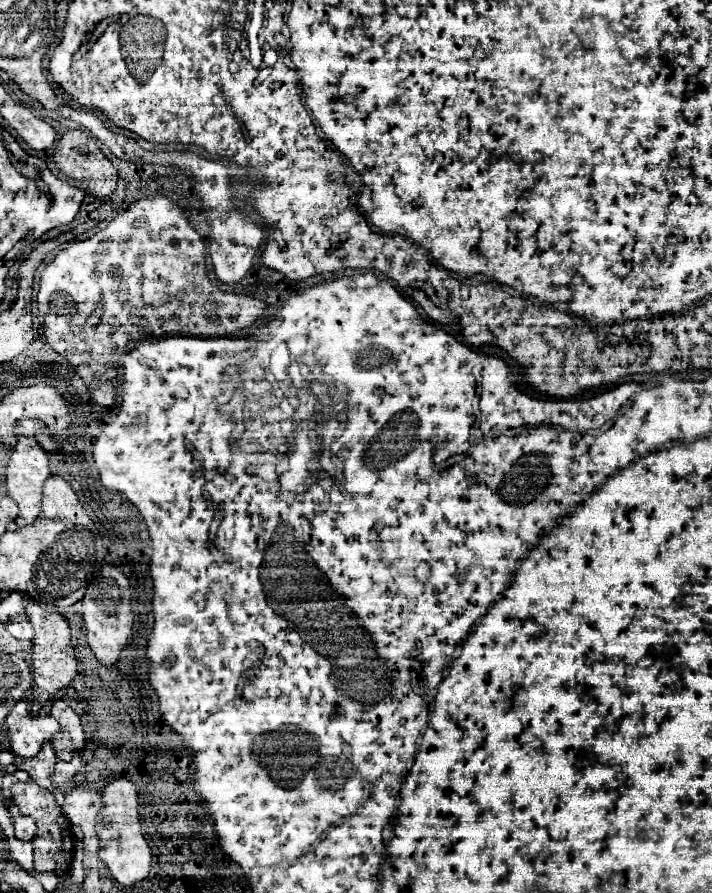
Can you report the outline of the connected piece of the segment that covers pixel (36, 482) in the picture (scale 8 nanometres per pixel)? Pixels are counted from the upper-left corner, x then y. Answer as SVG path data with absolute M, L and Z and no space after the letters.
M33 418L22 419L16 430L18 438L6 465L6 489L42 489L50 477L50 463L44 449L34 439L34 432L43 423Z

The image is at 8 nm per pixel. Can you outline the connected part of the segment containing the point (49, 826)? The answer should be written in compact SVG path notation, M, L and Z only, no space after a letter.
M28 779L26 783L14 783L12 785L12 803L20 809L20 815L28 815L36 823L36 833L34 833L34 839L32 839L32 845L34 845L34 863L36 863L36 859L42 861L42 859L58 855L64 861L64 865L60 865L54 873L58 877L62 877L64 873L68 873L70 871L70 863L72 863L72 855L74 855L72 823L64 817L64 813L58 807L54 795L48 789L36 785L32 779Z

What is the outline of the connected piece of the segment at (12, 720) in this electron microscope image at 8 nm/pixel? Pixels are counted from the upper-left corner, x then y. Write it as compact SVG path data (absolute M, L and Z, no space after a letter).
M18 701L8 713L4 723L10 749L20 757L34 757L42 743L50 741L58 733L56 719L50 715L32 715L30 703Z

